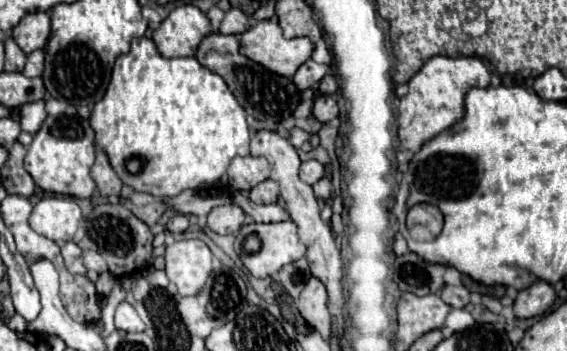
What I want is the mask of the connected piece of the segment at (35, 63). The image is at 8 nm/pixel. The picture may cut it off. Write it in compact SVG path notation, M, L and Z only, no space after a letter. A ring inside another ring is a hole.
M38 49L38 51L28 55L28 63L26 63L22 73L28 77L40 77L42 71L44 71L44 51Z

